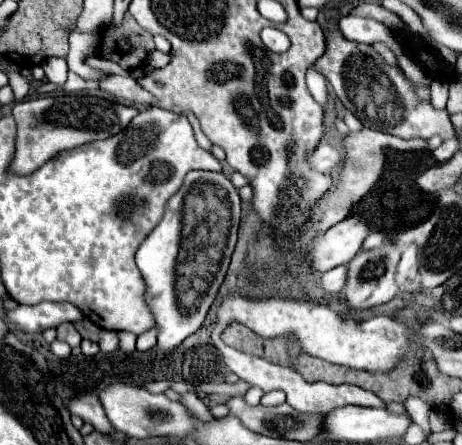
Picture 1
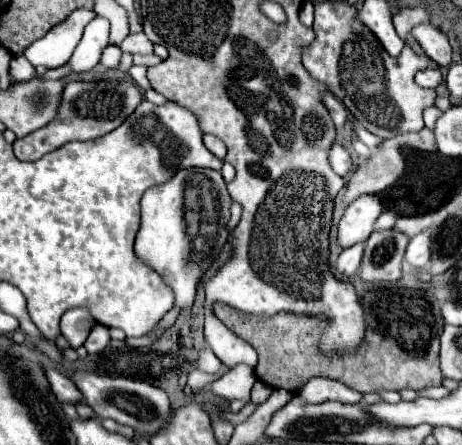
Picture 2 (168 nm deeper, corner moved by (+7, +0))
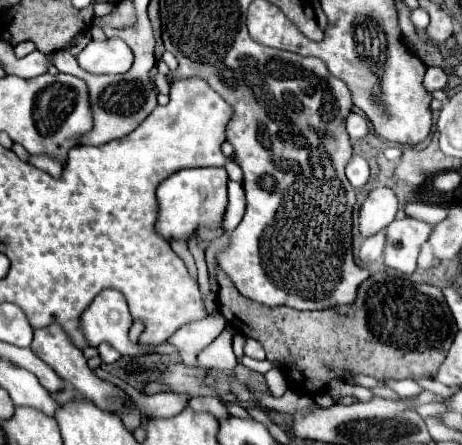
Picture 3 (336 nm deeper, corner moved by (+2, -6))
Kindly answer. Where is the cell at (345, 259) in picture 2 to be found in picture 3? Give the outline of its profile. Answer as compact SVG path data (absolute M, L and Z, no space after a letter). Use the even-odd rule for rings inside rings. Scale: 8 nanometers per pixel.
M384 231L368 237L368 239L362 243L362 247L360 247L358 261L360 261L360 263L372 263L372 261L380 259L380 257L382 257L382 251L384 251L384 245L386 245L384 239L386 239L386 233L384 233Z

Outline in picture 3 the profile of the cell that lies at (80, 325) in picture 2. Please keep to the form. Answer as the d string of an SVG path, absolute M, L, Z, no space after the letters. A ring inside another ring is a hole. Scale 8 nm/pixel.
M104 289L82 315L82 329L92 347L110 343L122 355L146 355L154 345L130 343L128 331L132 327L132 315L126 297L116 289Z

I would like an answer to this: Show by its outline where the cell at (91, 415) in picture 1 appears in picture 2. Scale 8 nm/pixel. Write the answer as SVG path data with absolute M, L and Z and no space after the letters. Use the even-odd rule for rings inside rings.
M45 367L45 373L47 373L47 379L51 383L51 391L55 393L55 397L61 401L61 403L79 403L83 401L81 397L81 391L77 389L77 385L73 385L71 379L63 377L59 371L55 371L53 367Z

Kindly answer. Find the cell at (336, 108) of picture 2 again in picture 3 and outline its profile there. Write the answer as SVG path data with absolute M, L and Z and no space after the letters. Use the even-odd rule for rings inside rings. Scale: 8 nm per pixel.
M350 113L348 121L346 121L346 127L348 127L348 133L350 137L356 141L356 139L362 139L364 135L370 133L370 125L368 125L368 119L360 113Z

